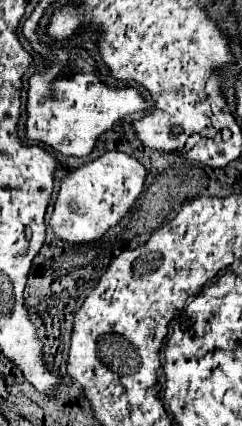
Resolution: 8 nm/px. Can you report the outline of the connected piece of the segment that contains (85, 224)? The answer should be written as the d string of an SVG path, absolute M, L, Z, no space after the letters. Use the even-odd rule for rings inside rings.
M108 151L102 157L80 165L60 181L50 227L58 239L68 243L90 243L100 239L134 205L144 189L146 169L130 155Z

